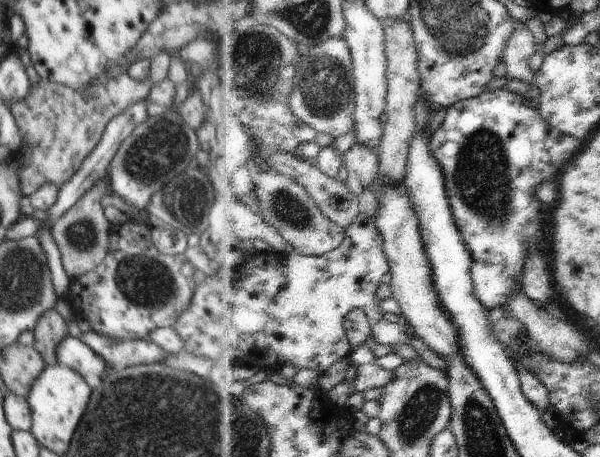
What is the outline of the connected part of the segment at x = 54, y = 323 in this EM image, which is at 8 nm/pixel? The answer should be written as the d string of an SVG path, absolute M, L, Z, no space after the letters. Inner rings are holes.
M56 310L45 312L34 329L34 348L44 357L47 366L58 363L56 347L69 337L68 325Z

